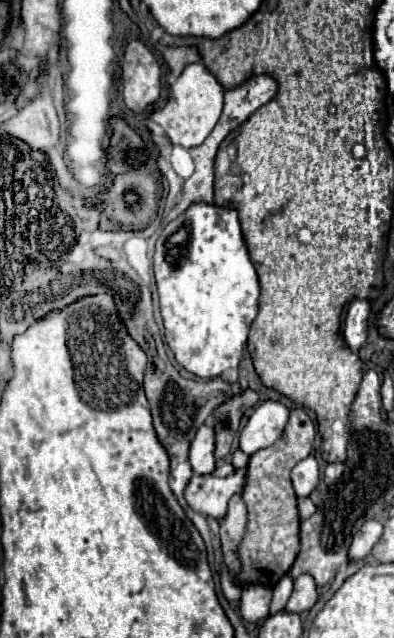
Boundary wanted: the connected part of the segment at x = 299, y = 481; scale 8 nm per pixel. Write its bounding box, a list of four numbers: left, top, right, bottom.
[291,456,319,496]

